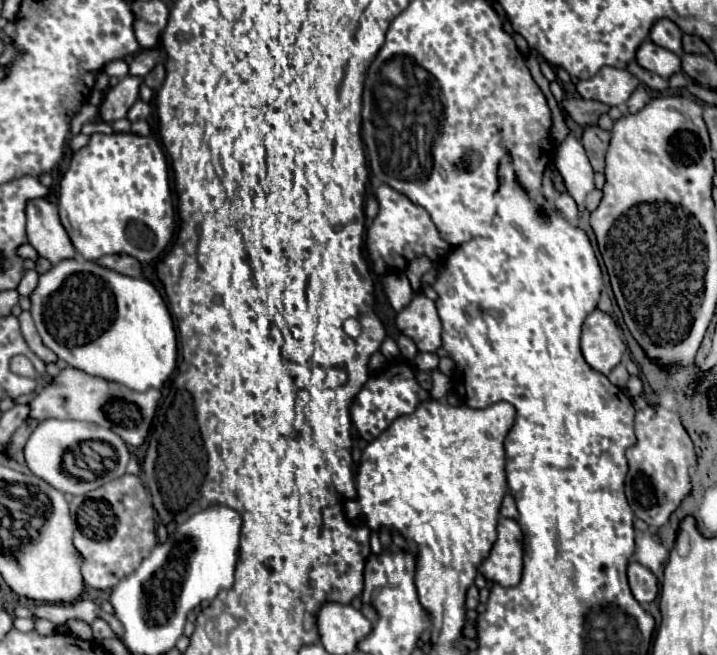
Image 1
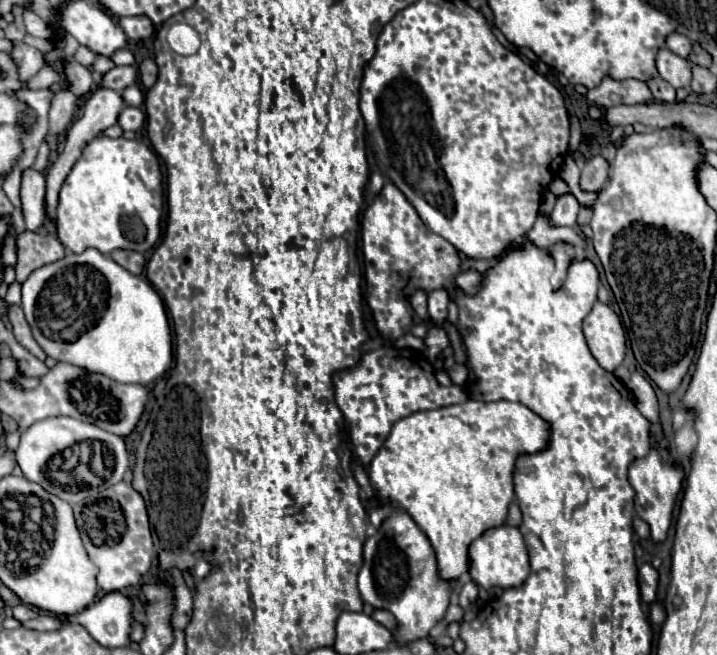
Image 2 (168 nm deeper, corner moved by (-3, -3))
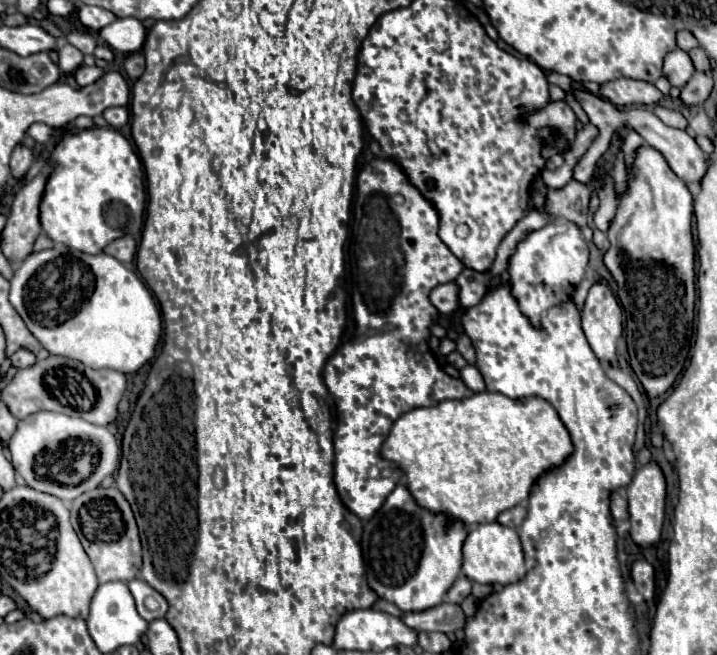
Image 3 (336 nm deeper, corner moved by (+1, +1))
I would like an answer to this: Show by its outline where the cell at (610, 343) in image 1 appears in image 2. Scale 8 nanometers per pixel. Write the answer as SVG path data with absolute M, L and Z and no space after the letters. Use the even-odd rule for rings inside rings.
M595 303L583 321L583 333L591 355L605 371L615 371L625 357L625 333L617 313L603 303Z

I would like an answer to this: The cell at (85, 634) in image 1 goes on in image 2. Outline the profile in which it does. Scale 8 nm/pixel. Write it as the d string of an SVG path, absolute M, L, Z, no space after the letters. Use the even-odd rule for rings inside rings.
M41 613L37 619L25 621L23 625L25 625L27 629L35 629L35 631L57 631L57 629L61 629L65 623L63 623L57 615L51 615L51 613Z

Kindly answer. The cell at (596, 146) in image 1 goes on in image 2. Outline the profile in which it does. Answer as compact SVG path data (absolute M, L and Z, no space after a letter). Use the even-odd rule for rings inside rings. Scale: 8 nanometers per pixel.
M603 155L591 157L581 171L581 189L583 191L601 191L609 177L609 161Z

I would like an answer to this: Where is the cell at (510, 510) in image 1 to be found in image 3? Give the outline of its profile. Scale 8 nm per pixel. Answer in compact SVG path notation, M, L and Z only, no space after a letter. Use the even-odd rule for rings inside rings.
M515 505L515 507L507 509L507 511L503 511L503 513L497 517L497 521L499 521L501 525L507 525L507 527L517 529L517 527L523 523L525 515L527 515L527 507L525 507L525 505Z

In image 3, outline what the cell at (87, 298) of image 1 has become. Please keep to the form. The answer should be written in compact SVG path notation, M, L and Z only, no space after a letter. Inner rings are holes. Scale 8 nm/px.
M57 243L51 249L35 251L15 269L11 277L11 305L25 321L27 329L51 353L81 361L91 369L115 369L133 373L153 359L157 341L161 337L161 315L153 295L145 283L111 255L87 255L67 245Z

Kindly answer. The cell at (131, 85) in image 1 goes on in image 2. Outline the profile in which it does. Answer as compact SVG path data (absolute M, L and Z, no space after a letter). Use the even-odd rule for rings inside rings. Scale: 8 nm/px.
M99 87L99 89L85 101L81 117L79 117L79 119L69 127L69 131L67 131L67 145L65 145L63 153L61 153L59 159L47 169L47 175L45 175L45 177L47 177L47 199L45 199L45 201L47 201L47 213L49 213L49 215L55 215L59 189L61 189L65 177L69 175L71 167L75 165L75 161L81 157L83 147L85 147L89 141L93 141L97 135L101 135L107 127L115 125L115 123L117 123L117 117L121 115L121 109L125 109L125 101L123 101L121 93L117 93L117 91L113 91L113 89L105 89L105 87Z

